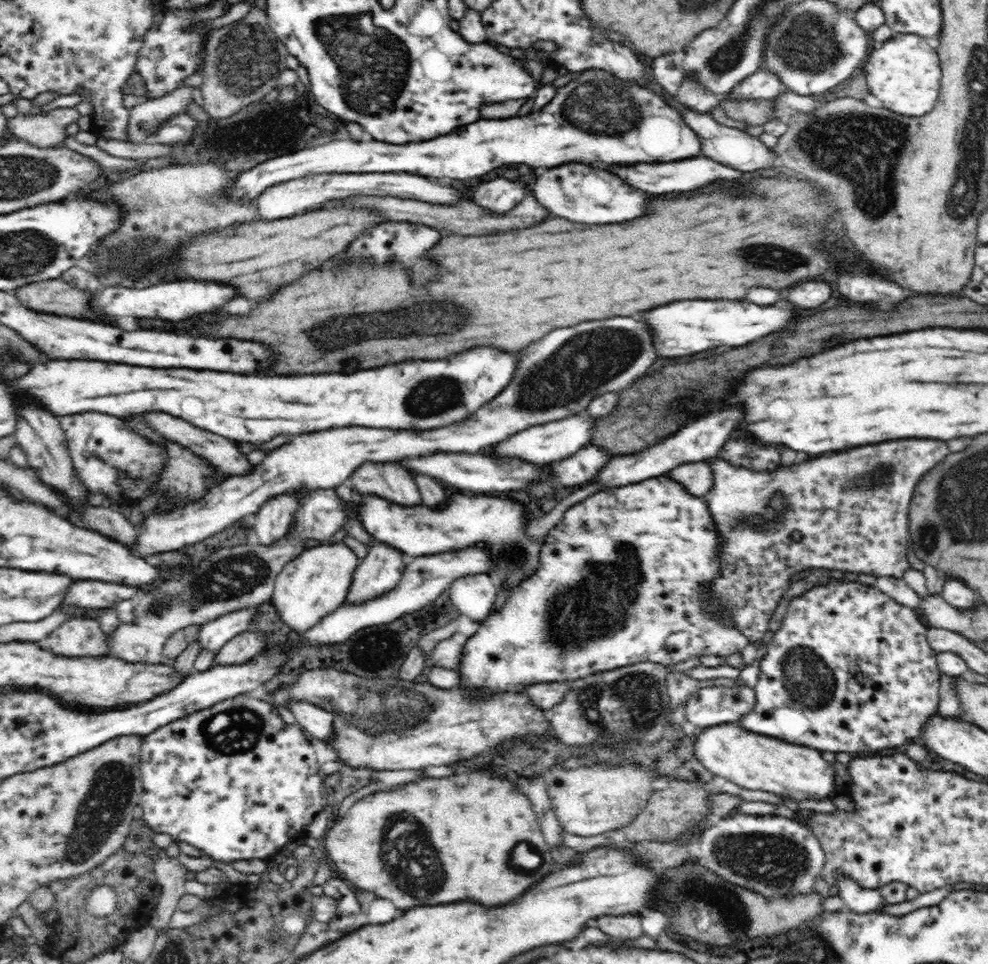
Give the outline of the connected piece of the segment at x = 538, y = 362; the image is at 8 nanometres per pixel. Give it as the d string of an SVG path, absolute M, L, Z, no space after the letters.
M634 318L582 322L578 326L552 330L534 348L522 350L518 370L508 388L476 410L472 418L456 422L456 426L422 432L348 426L295 435L290 444L270 452L250 473L228 476L220 484L210 487L199 501L170 512L148 514L143 523L136 526L138 536L130 549L136 557L146 560L162 552L182 550L184 546L202 542L230 528L241 518L250 519L266 501L278 495L295 493L298 489L335 489L342 483L348 483L354 470L368 460L400 462L404 458L418 458L434 452L462 453L462 450L470 454L480 453L482 448L498 444L530 426L584 414L596 396L626 390L638 378L646 376L650 366L656 364L658 355L652 346L648 326Z

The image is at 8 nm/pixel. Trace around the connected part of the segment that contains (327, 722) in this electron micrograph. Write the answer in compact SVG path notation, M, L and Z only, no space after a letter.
M304 701L286 705L285 714L300 725L310 738L317 738L326 744L333 735L333 726L337 721L331 712Z

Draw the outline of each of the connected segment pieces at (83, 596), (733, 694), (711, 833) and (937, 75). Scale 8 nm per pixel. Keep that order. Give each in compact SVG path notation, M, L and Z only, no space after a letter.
M82 580L69 587L66 599L60 607L84 607L85 609L106 609L117 602L132 599L140 588L111 582Z
M747 685L734 687L706 686L685 704L687 727L706 728L738 723L756 704L756 691Z
M737 813L731 818L717 818L702 832L700 862L724 880L756 890L765 897L799 895L814 891L814 878L821 876L825 865L825 852L812 831L796 820L781 815L752 815Z
M898 33L886 42L874 45L871 50L874 52L868 56L868 62L863 64L862 68L866 68L866 80L868 80L870 93L874 94L877 100L882 101L884 109L908 117L924 116L934 109L940 93L940 80L942 78L941 64L934 42L917 34Z

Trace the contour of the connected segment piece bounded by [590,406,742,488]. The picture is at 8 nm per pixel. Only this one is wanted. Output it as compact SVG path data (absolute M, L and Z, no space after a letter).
M724 408L718 410L716 414L706 414L704 418L692 420L684 428L678 429L674 436L668 436L655 445L642 449L642 452L612 456L610 462L606 466L602 466L602 470L592 478L590 483L596 483L600 486L617 487L630 483L636 483L648 478L664 475L668 470L680 466L686 462L703 461L707 458L716 458L719 454L724 442L732 436L734 430L738 430L742 420L742 408Z

